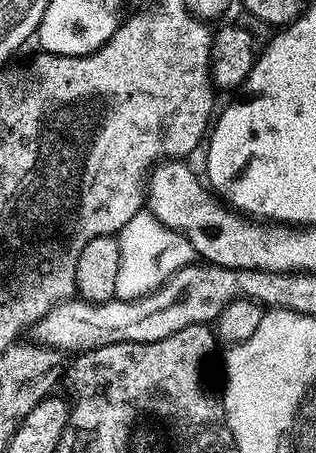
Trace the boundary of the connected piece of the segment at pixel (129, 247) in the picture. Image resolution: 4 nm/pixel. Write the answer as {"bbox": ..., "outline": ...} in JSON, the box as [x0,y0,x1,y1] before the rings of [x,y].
{"bbox":[118,213,197,299],"outline":[[[151,213],[130,217],[130,221],[126,221],[118,233],[118,242],[118,299],[141,299],[156,291],[175,271],[193,266],[193,260],[197,258],[196,248],[188,246],[188,240],[181,231],[168,227]]]}

